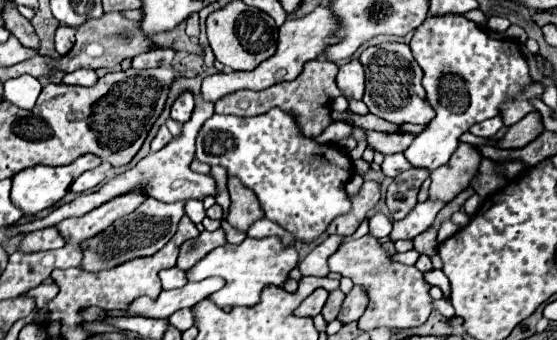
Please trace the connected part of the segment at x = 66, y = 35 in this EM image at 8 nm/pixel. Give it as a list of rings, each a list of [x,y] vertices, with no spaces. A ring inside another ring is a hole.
[[[60,26],[58,30],[56,30],[56,50],[58,50],[58,54],[60,56],[64,56],[64,54],[68,54],[68,50],[72,50],[72,46],[74,46],[74,28],[70,28],[70,26]]]

